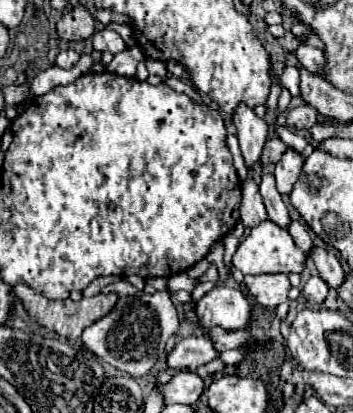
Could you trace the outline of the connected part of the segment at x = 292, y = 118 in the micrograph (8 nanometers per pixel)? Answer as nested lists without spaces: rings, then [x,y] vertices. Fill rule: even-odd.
[[[298,106],[294,110],[288,112],[288,126],[294,126],[294,128],[310,128],[316,124],[316,108],[312,106]]]

